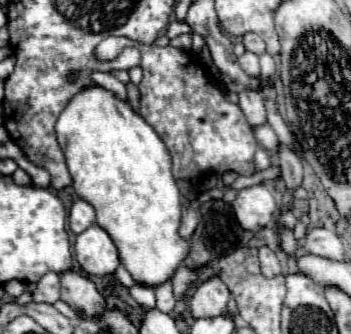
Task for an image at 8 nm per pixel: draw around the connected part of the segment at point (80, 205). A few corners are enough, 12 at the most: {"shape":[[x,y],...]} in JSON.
{"shape":[[76,200],[70,210],[70,230],[84,232],[96,220],[94,208]]}

